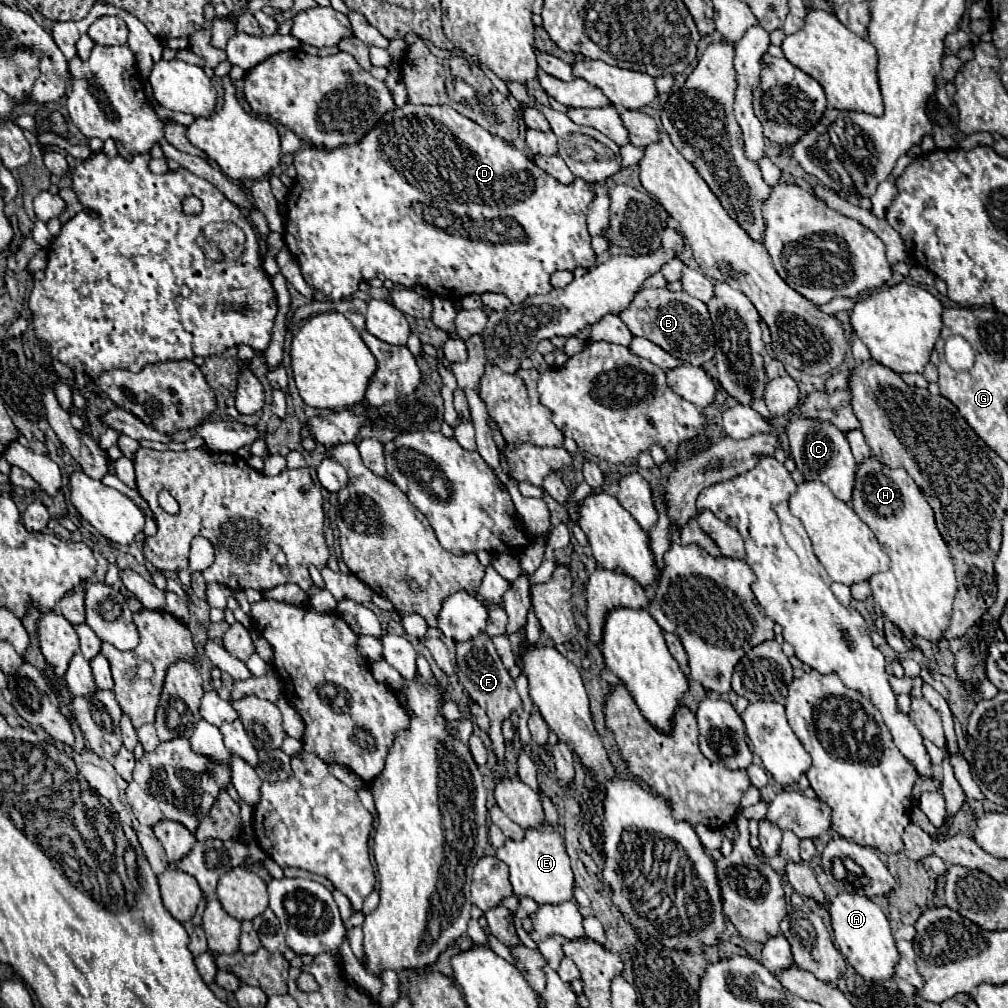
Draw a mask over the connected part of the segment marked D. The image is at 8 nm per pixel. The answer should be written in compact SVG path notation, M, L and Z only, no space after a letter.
M411 105L397 107L389 111L373 131L369 131L361 143L357 145L345 145L337 147L333 151L317 151L313 147L305 147L299 155L299 151L293 155L293 165L297 169L295 185L291 189L291 195L287 197L287 219L285 219L285 231L283 239L295 261L299 261L299 267L303 271L303 277L307 285L315 291L323 291L325 297L339 301L353 295L361 281L369 281L373 277L389 279L397 285L403 285L407 289L421 285L429 291L437 293L439 297L445 297L449 301L457 301L469 293L503 293L511 299L511 303L521 303L527 297L549 293L551 283L549 277L555 271L573 271L577 267L593 267L595 265L595 253L591 249L591 237L587 233L587 207L591 199L595 197L591 187L583 179L575 179L571 185L557 183L551 175L541 171L533 161L529 161L519 149L515 149L511 143L491 135L471 119L457 113L453 107L447 105Z

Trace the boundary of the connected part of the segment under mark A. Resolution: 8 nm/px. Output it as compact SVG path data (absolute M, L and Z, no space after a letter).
M839 893L829 903L833 933L835 933L835 945L843 953L843 957L849 961L849 965L865 979L865 981L887 981L895 975L897 959L901 959L895 937L891 935L889 921L885 913L865 895L857 893Z

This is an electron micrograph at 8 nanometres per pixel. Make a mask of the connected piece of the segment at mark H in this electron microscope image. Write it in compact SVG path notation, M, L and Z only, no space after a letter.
M873 457L857 469L851 507L891 557L891 581L869 581L873 599L883 617L907 639L911 639L911 635L919 635L931 643L939 643L949 627L957 581L949 549L937 531L933 511L919 487L905 469L887 469Z

